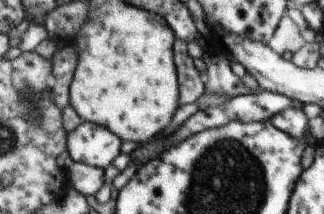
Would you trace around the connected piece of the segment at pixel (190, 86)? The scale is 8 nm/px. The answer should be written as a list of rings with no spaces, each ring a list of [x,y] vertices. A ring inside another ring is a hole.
[[[173,40],[173,63],[176,69],[180,98],[178,104],[190,104],[203,93],[203,78],[192,65],[192,57],[186,53],[187,42]]]

